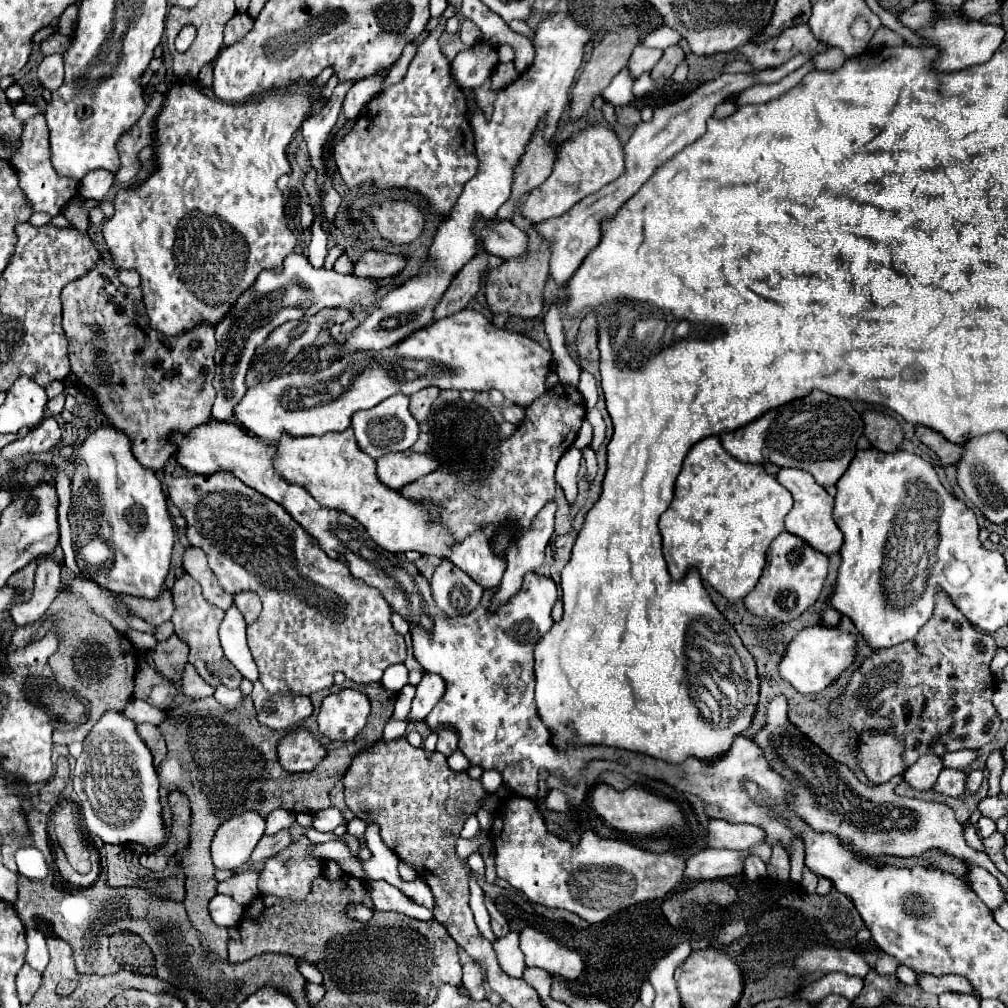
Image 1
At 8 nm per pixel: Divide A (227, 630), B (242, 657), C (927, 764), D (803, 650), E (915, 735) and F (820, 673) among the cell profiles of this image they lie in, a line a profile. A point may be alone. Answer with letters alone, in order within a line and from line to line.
A B
C
D F
E

